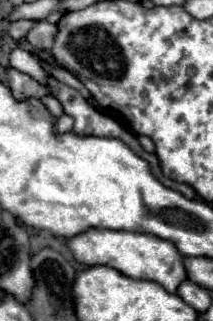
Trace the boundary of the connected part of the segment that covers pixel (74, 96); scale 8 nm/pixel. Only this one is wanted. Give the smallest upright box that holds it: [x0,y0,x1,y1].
[47,79,197,199]

